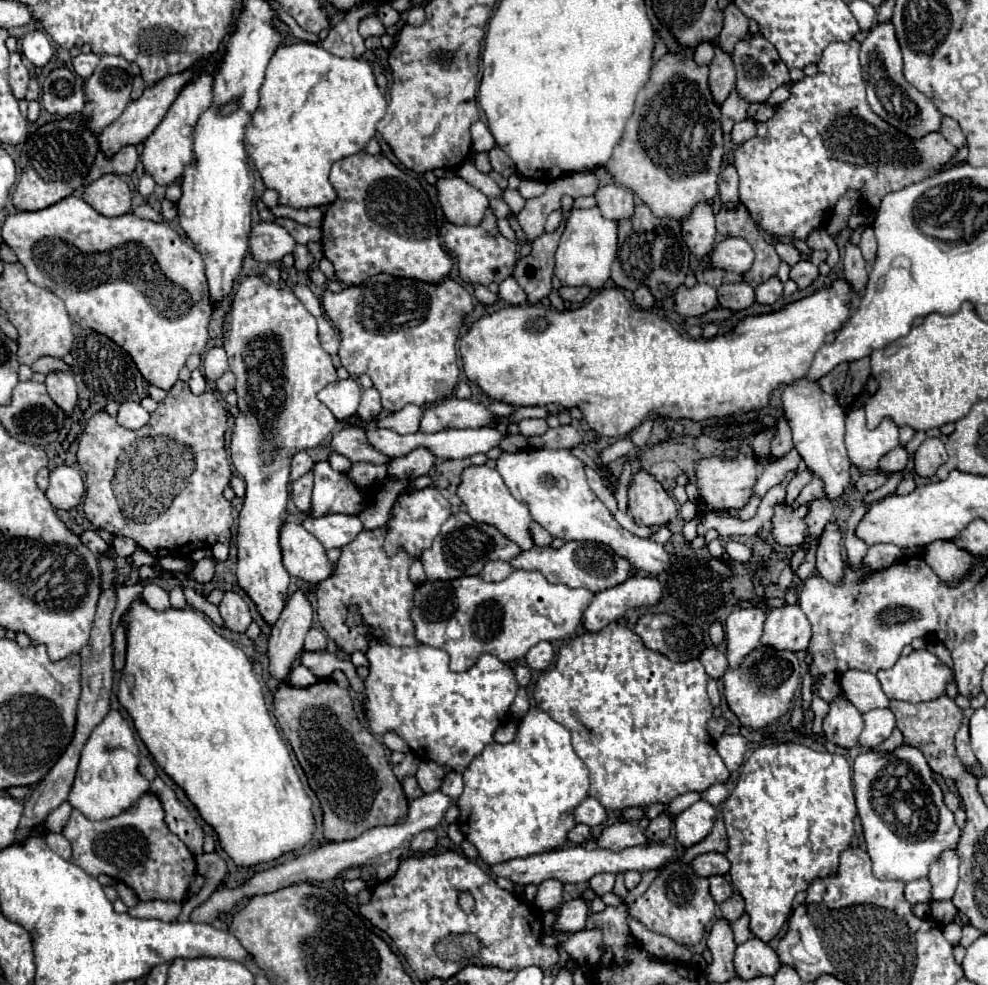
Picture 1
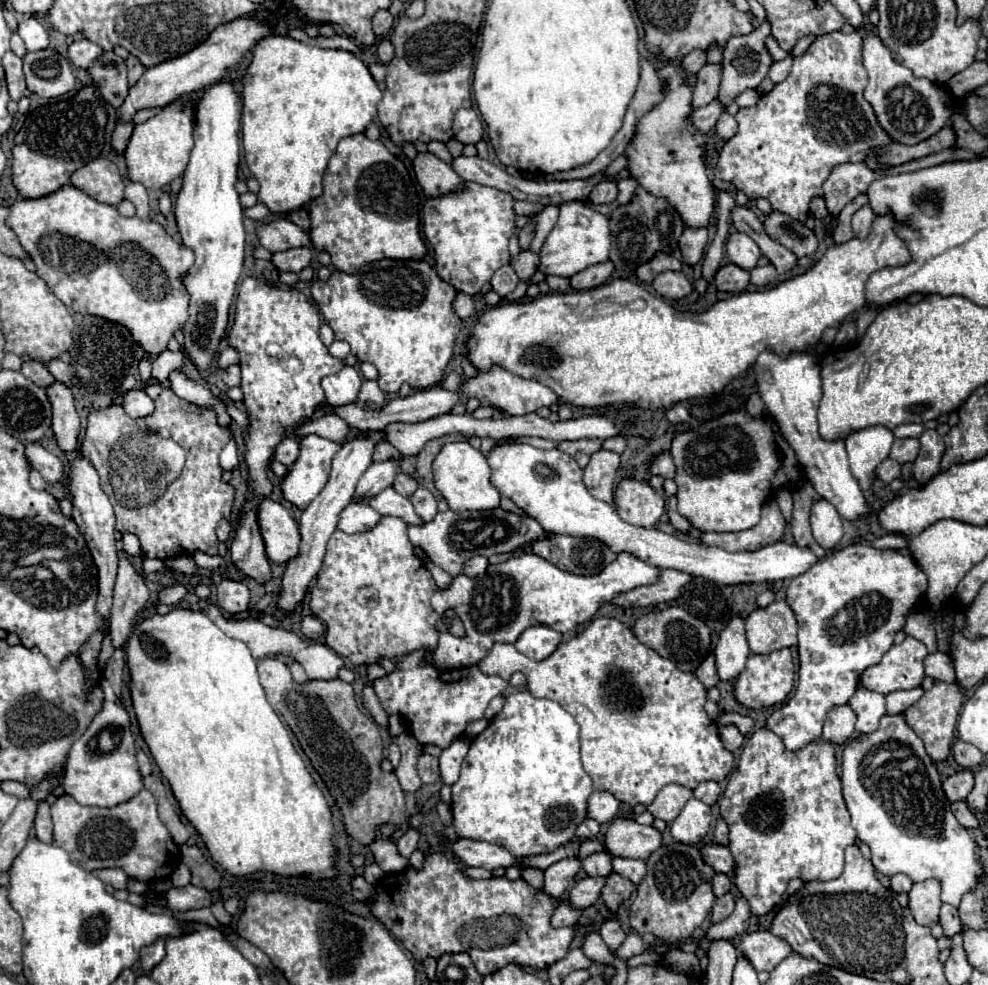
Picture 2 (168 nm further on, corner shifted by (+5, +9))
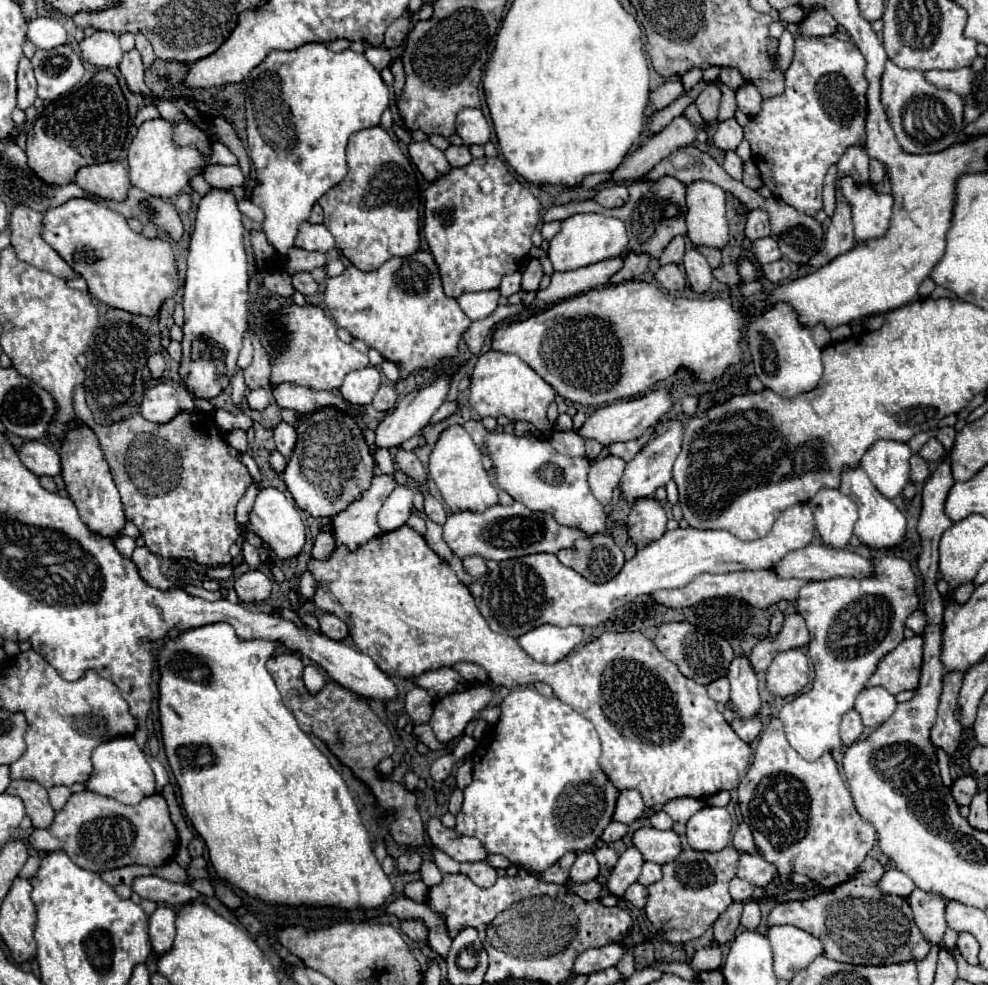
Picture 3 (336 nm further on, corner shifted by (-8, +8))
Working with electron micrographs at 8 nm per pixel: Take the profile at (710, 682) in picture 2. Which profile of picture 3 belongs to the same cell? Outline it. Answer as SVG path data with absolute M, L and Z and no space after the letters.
M722 676L714 682L708 684L708 694L712 700L716 702L722 702L722 704L728 704L730 702L730 682L728 682L728 676Z

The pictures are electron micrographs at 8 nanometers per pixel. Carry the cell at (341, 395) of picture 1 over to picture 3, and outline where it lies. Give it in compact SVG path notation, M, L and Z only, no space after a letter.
M368 366L362 370L354 370L344 378L340 386L340 394L350 404L366 406L372 402L376 390L380 388L380 370L376 366Z

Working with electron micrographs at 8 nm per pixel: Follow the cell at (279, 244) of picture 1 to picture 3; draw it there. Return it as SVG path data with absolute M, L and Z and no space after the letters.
M302 222L300 230L296 234L294 246L304 248L304 250L318 250L318 252L328 252L334 248L334 238L332 234L322 226L322 224L310 224Z

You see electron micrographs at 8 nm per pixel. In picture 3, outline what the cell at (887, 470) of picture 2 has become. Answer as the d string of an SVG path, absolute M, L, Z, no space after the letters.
M914 454L914 456L910 458L910 480L912 480L914 484L918 484L918 482L924 482L924 480L928 478L928 474L930 474L928 462L926 462L924 458L920 458L918 454Z

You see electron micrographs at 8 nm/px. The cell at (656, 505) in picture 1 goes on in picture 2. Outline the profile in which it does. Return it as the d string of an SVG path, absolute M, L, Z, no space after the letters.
M623 479L615 489L617 513L625 523L653 527L665 511L665 499L645 481Z

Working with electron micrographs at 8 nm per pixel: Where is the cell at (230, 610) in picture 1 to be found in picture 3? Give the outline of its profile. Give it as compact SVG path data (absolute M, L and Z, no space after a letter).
M252 570L252 572L246 572L242 574L236 584L234 584L234 590L238 594L238 598L246 604L252 604L252 602L262 602L270 596L270 590L272 590L272 580L262 574L260 570Z

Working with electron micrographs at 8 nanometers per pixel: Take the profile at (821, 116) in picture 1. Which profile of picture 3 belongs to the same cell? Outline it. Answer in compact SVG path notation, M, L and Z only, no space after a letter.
M796 36L794 60L786 70L784 92L764 100L762 110L744 126L744 136L756 156L764 186L802 214L816 216L820 210L822 182L828 168L850 146L866 144L868 80L864 68L866 58L852 40Z

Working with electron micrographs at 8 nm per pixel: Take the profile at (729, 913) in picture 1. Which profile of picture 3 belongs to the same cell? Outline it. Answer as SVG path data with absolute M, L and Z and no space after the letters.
M732 902L728 910L718 918L718 922L714 922L714 940L718 944L726 944L728 940L734 938L742 916L742 906L744 906L742 902Z

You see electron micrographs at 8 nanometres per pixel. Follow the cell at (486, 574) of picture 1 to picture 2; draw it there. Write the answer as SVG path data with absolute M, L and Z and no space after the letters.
M475 555L475 557L471 557L471 559L469 559L469 561L463 565L461 573L463 573L463 575L467 575L467 577L477 577L477 575L485 573L487 565L489 565L489 561L487 561L485 557Z

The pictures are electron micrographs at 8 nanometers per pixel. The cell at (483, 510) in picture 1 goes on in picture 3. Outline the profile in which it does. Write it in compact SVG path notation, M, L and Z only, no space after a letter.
M450 426L442 432L442 438L430 454L428 470L452 512L484 512L498 504L498 490L492 486L488 472L482 466L482 454L462 426Z

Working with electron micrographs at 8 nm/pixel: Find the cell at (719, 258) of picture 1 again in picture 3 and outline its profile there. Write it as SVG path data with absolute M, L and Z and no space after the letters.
M768 236L768 238L760 238L756 242L752 242L752 256L754 260L764 266L764 264L770 264L770 262L776 262L782 258L782 254L778 254L778 244Z

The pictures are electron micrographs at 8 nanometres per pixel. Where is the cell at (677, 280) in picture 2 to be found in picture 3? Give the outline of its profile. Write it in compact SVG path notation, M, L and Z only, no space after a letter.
M670 264L670 266L660 266L654 278L656 278L668 292L684 290L686 284L688 284L688 280L686 280L684 272L680 270L680 266L674 266L674 264Z

